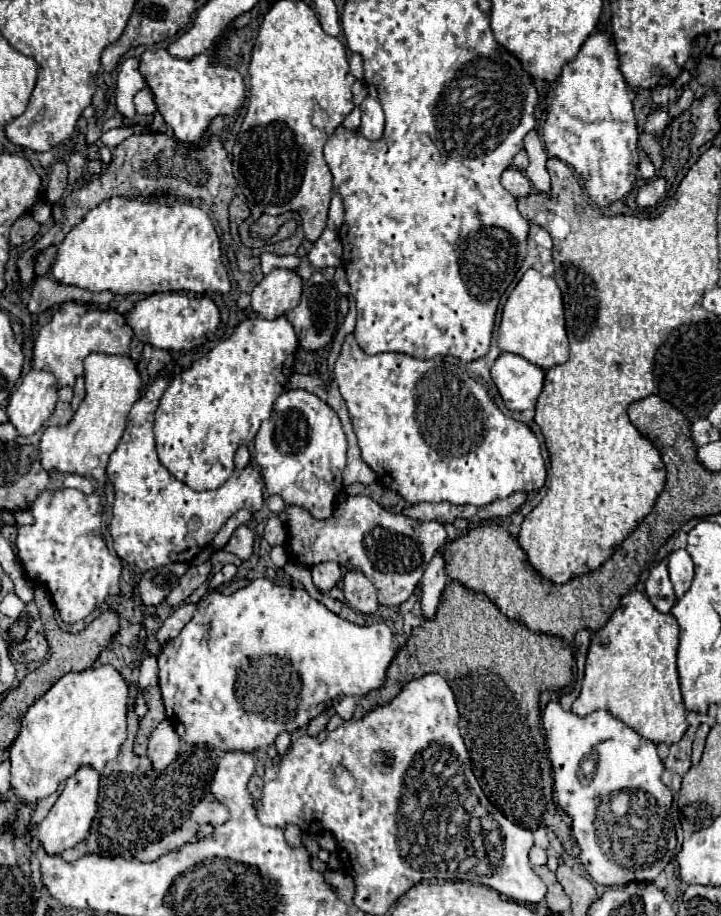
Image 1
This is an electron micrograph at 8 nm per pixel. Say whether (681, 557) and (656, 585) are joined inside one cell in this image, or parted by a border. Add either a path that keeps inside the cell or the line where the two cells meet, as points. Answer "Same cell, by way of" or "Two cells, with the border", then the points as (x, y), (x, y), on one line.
Two cells, with the border (667, 560), (669, 580), (672, 582), (677, 599)

